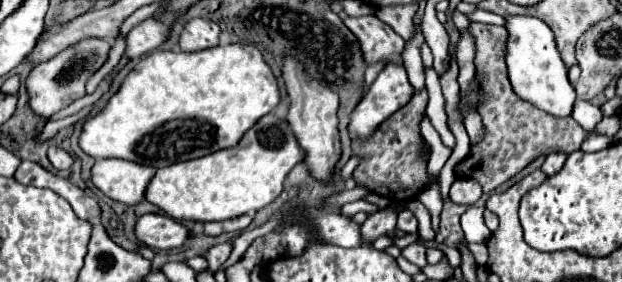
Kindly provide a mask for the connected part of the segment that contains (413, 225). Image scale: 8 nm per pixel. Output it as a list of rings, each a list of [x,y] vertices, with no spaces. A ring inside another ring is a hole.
[[[405,208],[399,216],[397,216],[397,228],[407,232],[407,234],[417,234],[417,218]]]

